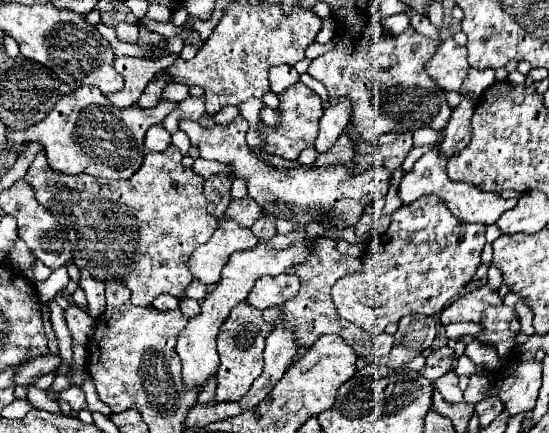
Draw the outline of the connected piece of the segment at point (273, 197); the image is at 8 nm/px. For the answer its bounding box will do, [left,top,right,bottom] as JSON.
[180,116,371,228]

